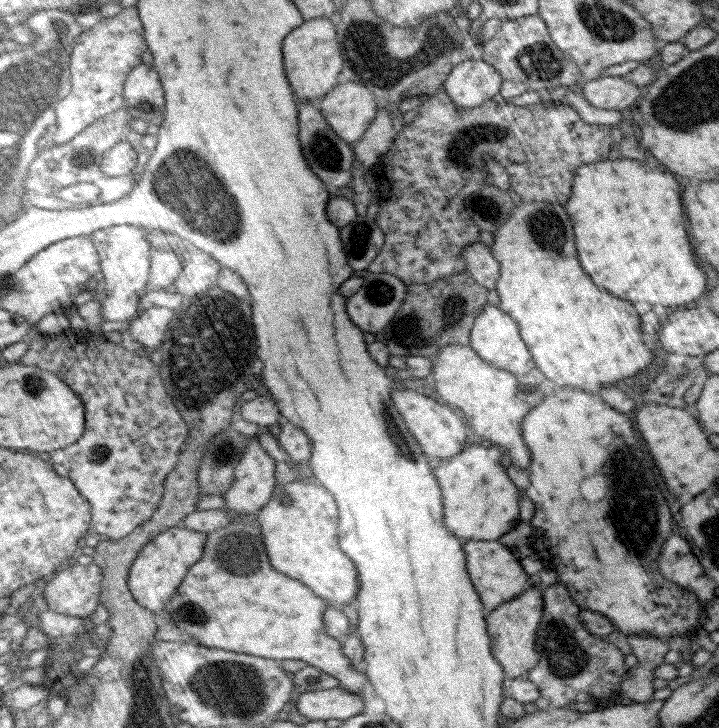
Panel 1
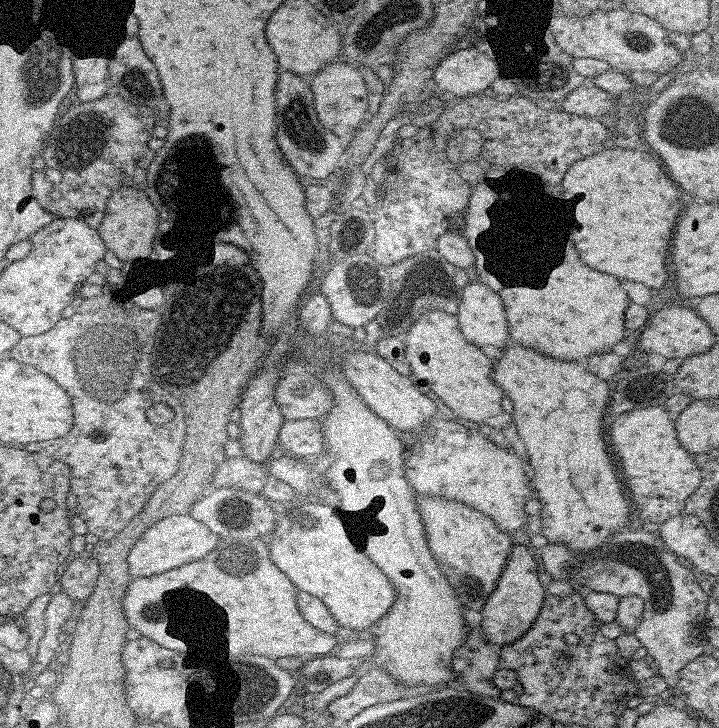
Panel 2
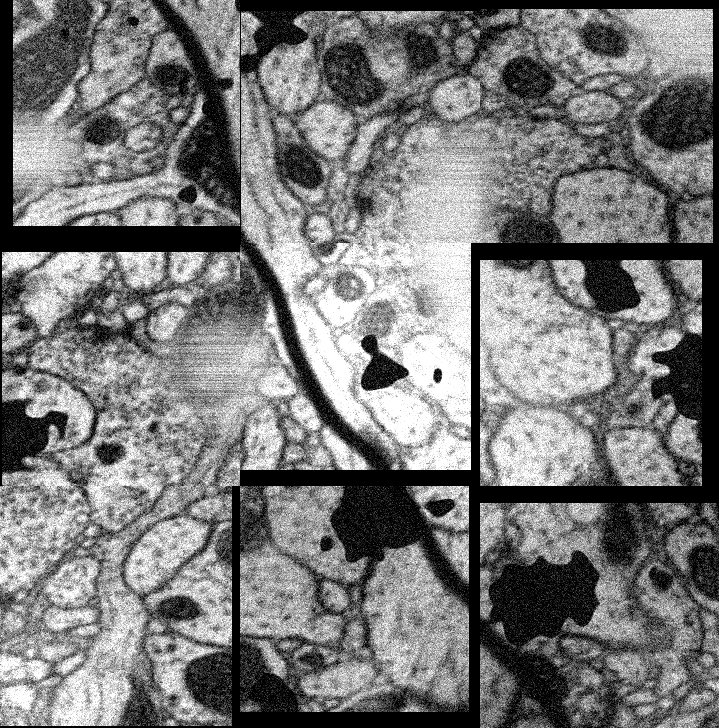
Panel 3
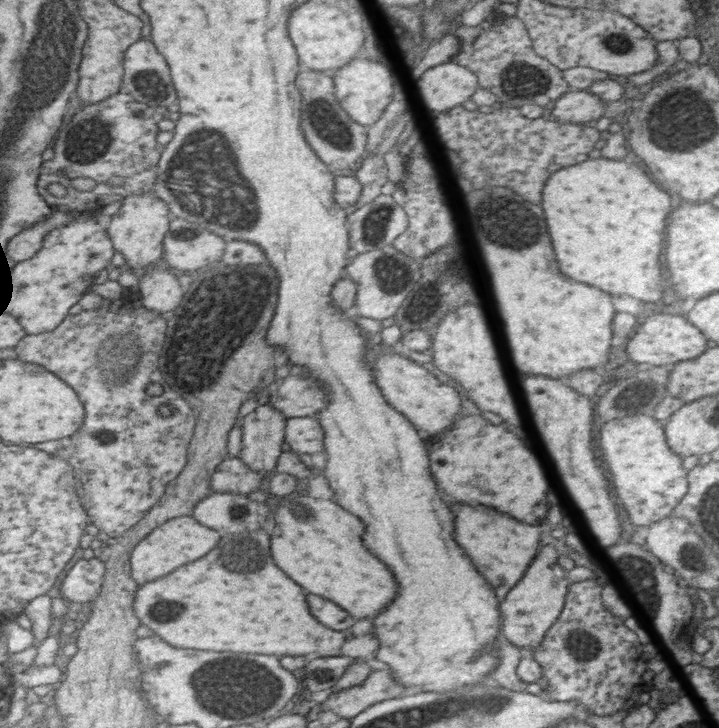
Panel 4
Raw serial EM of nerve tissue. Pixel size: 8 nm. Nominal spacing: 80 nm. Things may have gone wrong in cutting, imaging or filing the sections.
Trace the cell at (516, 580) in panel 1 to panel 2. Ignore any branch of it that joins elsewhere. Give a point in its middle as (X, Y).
(473, 550)

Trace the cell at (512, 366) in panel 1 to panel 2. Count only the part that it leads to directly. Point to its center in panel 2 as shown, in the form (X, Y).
(483, 319)

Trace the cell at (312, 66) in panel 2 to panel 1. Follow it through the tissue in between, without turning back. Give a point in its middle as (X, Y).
(314, 61)

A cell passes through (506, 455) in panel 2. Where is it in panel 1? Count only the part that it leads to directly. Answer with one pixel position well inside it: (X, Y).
(480, 504)

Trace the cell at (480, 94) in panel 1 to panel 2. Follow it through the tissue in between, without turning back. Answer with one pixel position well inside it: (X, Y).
(467, 72)

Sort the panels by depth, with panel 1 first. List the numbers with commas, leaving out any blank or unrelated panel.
1, 3, 4, 2

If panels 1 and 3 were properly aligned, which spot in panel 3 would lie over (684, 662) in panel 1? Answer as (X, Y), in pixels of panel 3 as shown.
(671, 687)

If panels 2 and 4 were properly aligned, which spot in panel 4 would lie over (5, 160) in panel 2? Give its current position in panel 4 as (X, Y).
(11, 157)

